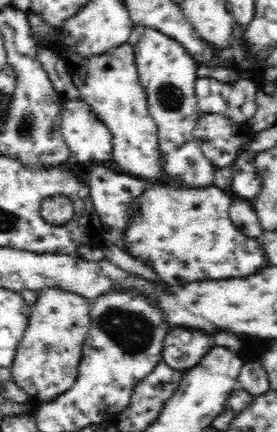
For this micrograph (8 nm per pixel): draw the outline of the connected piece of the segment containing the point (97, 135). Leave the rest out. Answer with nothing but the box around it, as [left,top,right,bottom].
[59,99,113,165]

